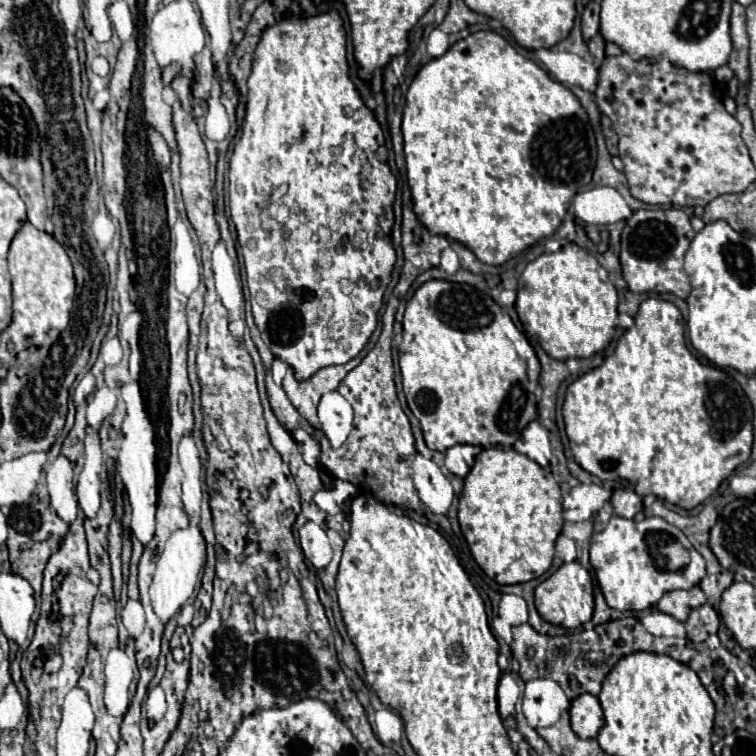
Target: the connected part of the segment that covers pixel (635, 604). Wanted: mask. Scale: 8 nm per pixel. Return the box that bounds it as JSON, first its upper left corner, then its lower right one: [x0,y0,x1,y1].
[589,516,705,610]

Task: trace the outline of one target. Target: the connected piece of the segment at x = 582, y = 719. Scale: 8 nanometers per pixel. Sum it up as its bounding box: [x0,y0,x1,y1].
[569,694,605,740]

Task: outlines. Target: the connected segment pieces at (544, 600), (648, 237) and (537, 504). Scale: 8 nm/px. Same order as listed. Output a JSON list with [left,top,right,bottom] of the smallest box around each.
[[535,562,593,628],[621,208,695,298],[459,450,563,584]]

